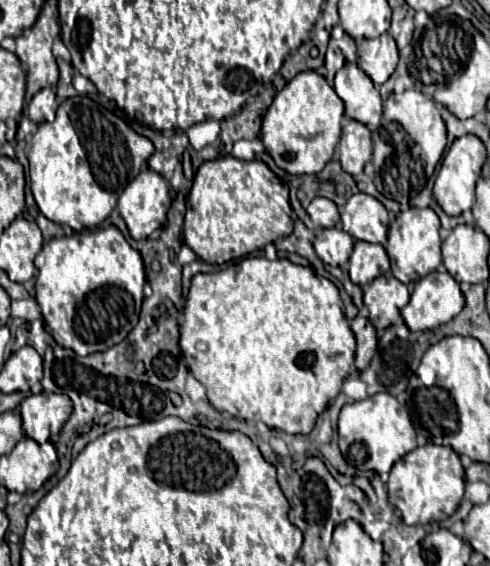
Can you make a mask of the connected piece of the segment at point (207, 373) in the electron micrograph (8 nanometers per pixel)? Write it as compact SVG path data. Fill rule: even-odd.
M246 257L240 263L232 263L222 271L216 273L198 273L192 277L192 285L186 297L186 305L182 311L182 323L180 323L180 349L184 353L184 359L190 367L190 373L206 387L206 397L216 409L224 409L234 417L254 417L264 421L272 429L280 429L284 433L310 433L316 417L326 409L328 401L334 399L340 393L340 387L344 379L348 377L348 371L354 363L354 351L356 351L356 339L346 319L344 306L338 295L338 289L332 281L326 277L316 275L310 267L294 265L288 259L266 259L266 257Z

